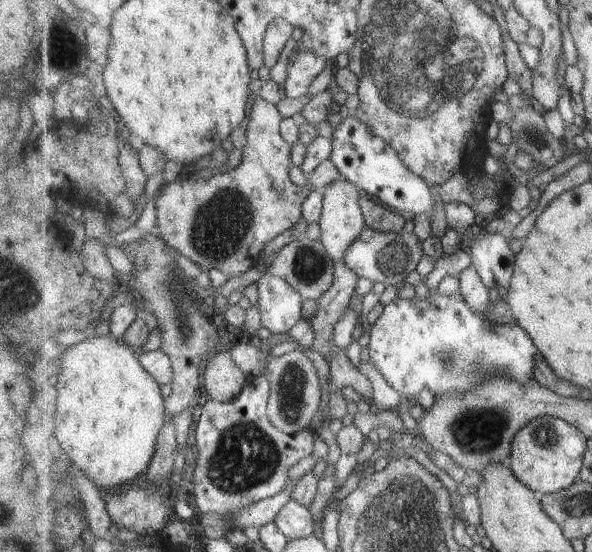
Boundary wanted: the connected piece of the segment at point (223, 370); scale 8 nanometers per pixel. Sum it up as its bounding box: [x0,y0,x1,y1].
[205,351,249,402]

